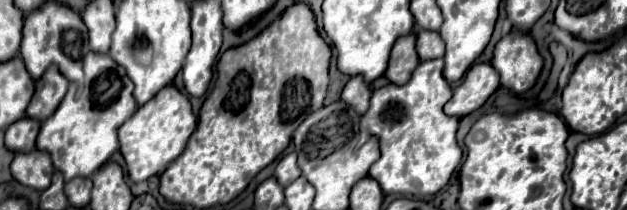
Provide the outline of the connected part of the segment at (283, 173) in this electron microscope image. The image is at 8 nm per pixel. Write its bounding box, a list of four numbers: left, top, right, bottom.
[275,151,301,187]

